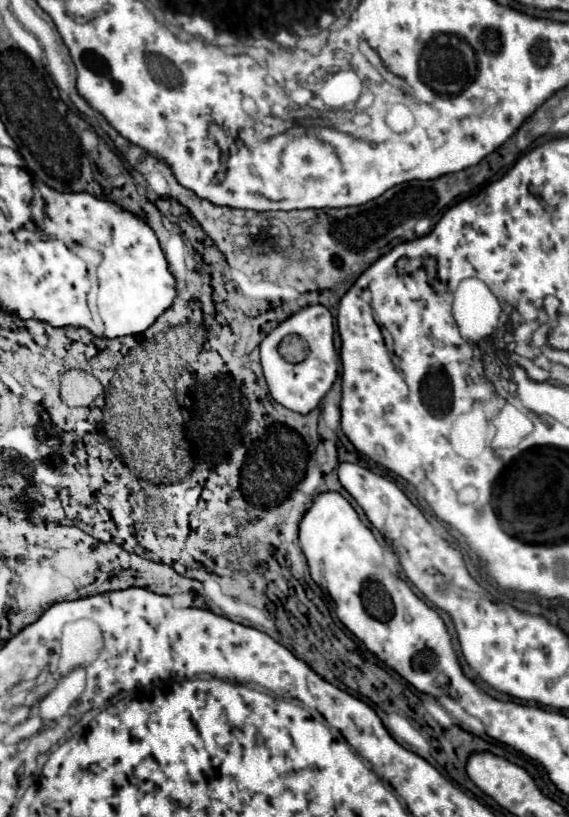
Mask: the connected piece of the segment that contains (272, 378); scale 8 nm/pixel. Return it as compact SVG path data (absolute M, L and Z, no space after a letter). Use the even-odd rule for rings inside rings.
M309 305L305 309L301 309L299 313L291 315L289 319L285 319L279 327L275 327L261 343L261 365L263 365L263 374L266 379L269 393L275 401L279 401L283 407L307 415L313 409L317 409L317 405L321 403L321 399L325 397L325 393L329 391L333 385L333 381L337 379L337 351L335 351L335 343L333 336L333 316L323 305ZM285 335L299 335L301 339L307 341L309 345L309 355L305 361L301 363L285 363L277 351L281 339Z

